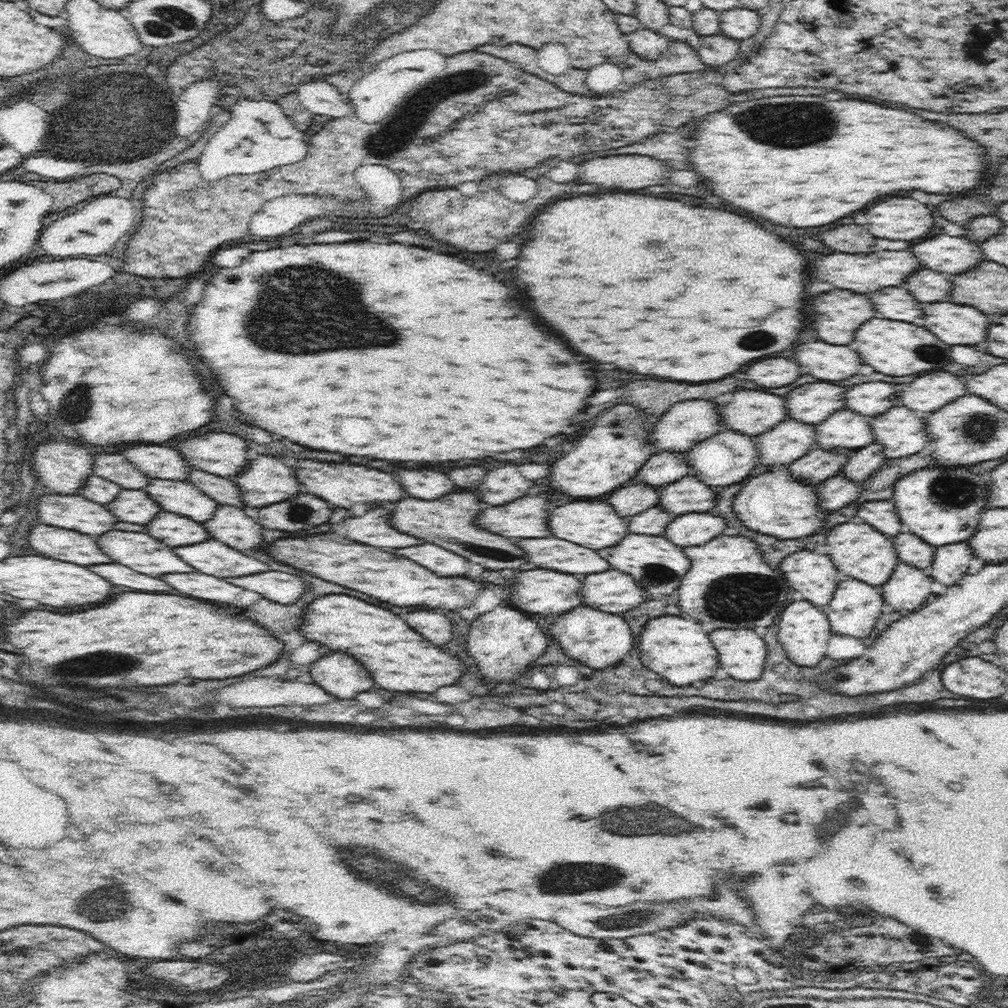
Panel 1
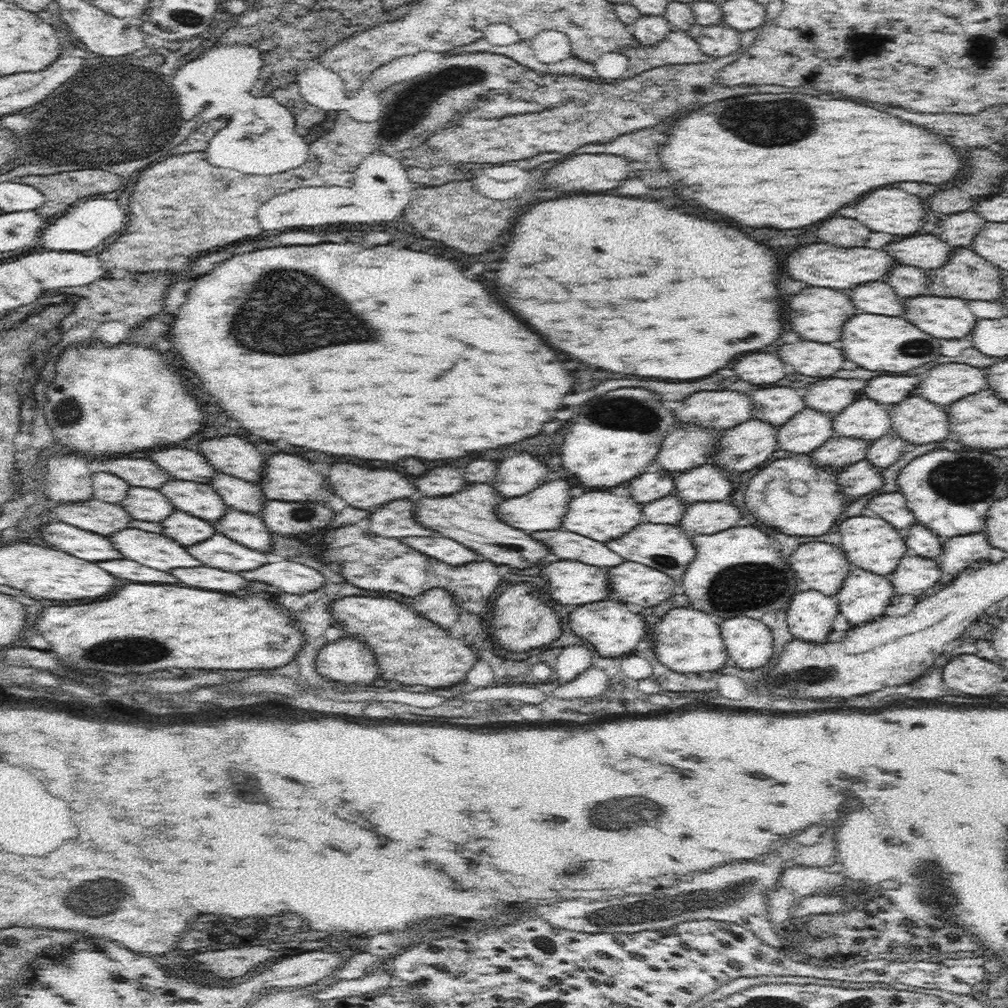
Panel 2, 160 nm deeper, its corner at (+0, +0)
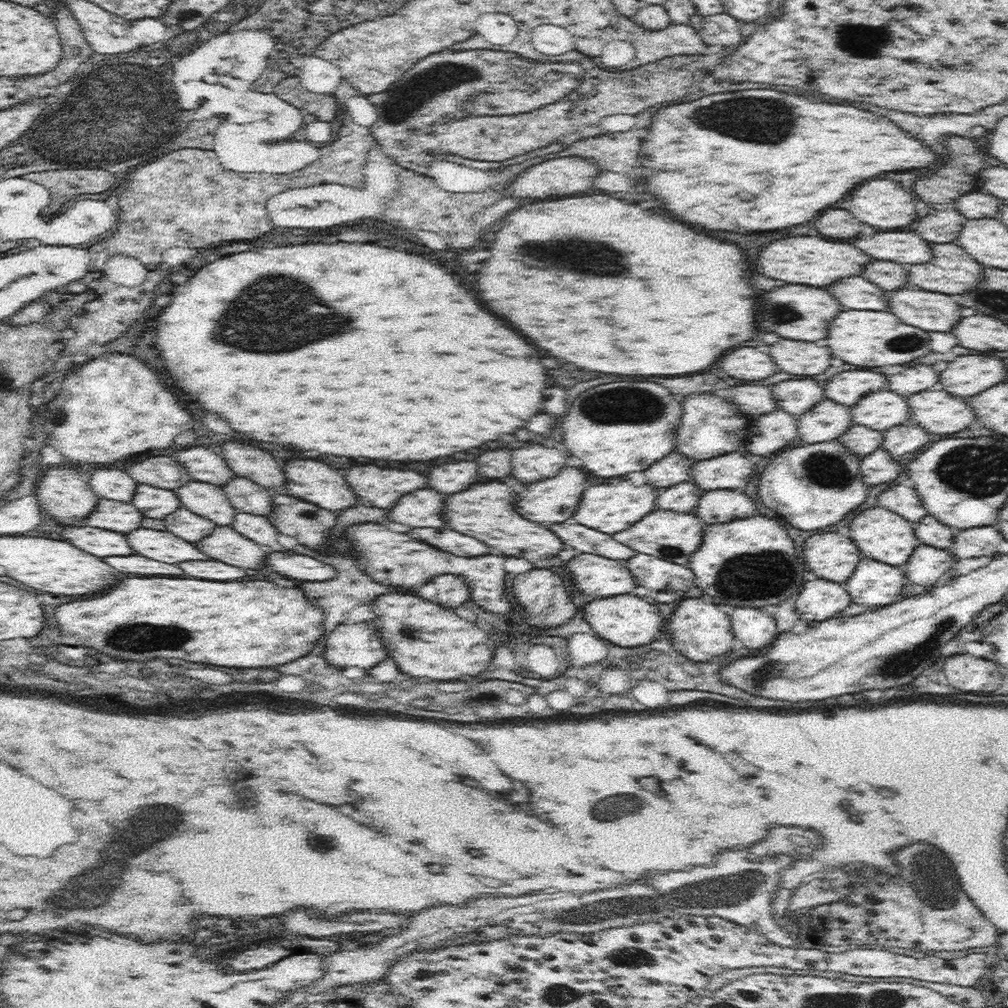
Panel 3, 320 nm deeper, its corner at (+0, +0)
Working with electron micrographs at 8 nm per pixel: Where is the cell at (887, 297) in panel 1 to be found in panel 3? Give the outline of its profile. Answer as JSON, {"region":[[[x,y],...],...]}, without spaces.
{"region":[[[849,276],[825,286],[840,302],[840,310],[888,310],[890,291],[884,291],[862,276]]]}

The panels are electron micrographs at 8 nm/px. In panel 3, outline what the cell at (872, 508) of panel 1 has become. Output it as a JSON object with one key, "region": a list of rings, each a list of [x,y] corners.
{"region":[[[898,484],[898,486],[882,492],[877,498],[880,507],[898,513],[904,519],[912,522],[913,525],[928,514],[926,507],[922,505],[918,491],[914,487],[910,488],[904,484]]]}

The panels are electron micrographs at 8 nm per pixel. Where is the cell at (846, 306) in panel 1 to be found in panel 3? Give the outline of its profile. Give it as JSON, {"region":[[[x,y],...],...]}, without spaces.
{"region":[[[784,284],[776,290],[766,292],[760,298],[758,312],[756,312],[756,324],[762,326],[766,332],[776,332],[782,338],[792,340],[806,340],[814,342],[820,338],[826,338],[830,320],[840,312],[839,300],[824,287],[813,287],[803,284]]]}

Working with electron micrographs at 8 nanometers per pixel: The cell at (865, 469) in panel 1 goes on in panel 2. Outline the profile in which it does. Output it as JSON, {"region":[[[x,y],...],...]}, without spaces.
{"region":[[[890,430],[884,436],[873,440],[867,449],[866,459],[876,467],[876,469],[888,468],[895,463],[898,458],[908,448],[908,441],[902,439],[900,435]]]}

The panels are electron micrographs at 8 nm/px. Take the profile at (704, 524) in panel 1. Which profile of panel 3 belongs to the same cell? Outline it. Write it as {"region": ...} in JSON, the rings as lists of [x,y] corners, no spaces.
{"region":[[[721,488],[700,496],[693,512],[702,524],[707,525],[751,517],[756,513],[756,506],[744,490]]]}

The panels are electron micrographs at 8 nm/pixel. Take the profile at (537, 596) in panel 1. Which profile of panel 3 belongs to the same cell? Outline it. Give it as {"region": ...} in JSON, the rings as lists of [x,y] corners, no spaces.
{"region":[[[581,553],[564,563],[572,572],[574,586],[592,598],[608,598],[628,594],[636,588],[634,575],[621,561],[602,555]]]}

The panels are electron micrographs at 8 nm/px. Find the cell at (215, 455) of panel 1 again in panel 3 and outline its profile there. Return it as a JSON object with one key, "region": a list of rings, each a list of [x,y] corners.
{"region":[[[226,442],[224,460],[238,476],[246,476],[260,486],[274,488],[274,490],[284,486],[286,478],[282,466],[268,452],[260,448],[246,446],[240,442]]]}

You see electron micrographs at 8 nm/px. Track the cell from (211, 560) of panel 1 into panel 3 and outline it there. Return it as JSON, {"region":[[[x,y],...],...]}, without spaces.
{"region":[[[230,526],[216,528],[212,536],[198,542],[198,548],[206,552],[210,558],[234,564],[240,568],[262,568],[266,554],[264,546],[250,542]]]}

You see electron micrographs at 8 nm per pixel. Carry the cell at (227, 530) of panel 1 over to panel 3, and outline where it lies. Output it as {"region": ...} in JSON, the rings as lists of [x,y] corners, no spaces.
{"region":[[[242,512],[234,518],[232,526],[236,532],[242,532],[242,536],[246,536],[258,544],[264,544],[264,548],[278,544],[276,537],[279,532],[267,516],[252,516],[252,514]]]}

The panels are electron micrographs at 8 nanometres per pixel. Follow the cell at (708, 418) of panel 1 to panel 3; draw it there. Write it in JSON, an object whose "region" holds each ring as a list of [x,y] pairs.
{"region":[[[736,386],[730,399],[734,409],[744,415],[756,417],[778,409],[776,399],[772,395],[771,386]]]}

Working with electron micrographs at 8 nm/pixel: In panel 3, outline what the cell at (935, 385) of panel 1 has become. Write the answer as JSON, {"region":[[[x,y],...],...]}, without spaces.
{"region":[[[961,355],[949,362],[939,374],[938,388],[963,399],[1005,383],[1006,357]]]}

